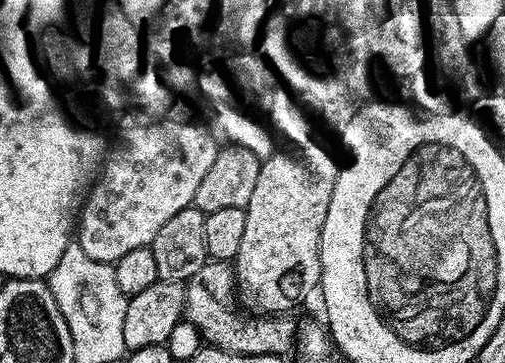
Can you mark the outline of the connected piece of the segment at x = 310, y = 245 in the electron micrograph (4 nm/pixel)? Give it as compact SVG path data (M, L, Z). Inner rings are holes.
M307 143L300 153L290 157L287 153L272 152L259 166L257 183L253 186L253 196L245 210L245 231L241 231L241 245L233 262L235 284L238 296L255 309L259 315L287 315L302 297L320 288L323 268L319 258L319 240L325 215L329 211L329 199L333 199L333 187L341 168L340 158L335 158L323 145Z

